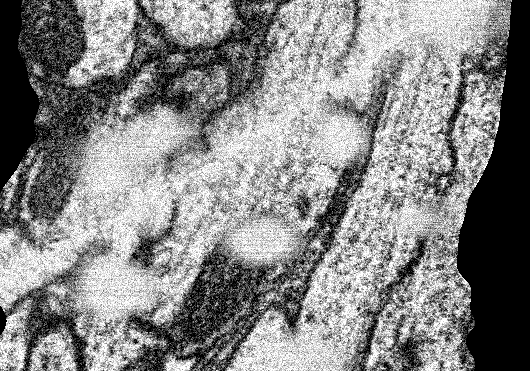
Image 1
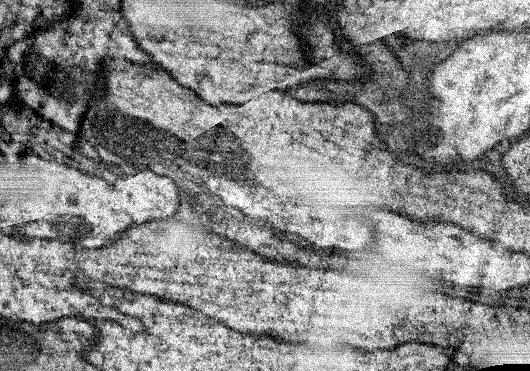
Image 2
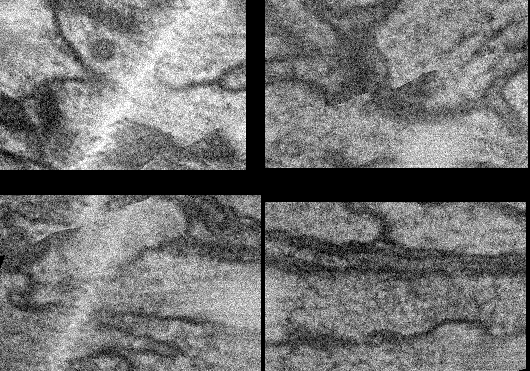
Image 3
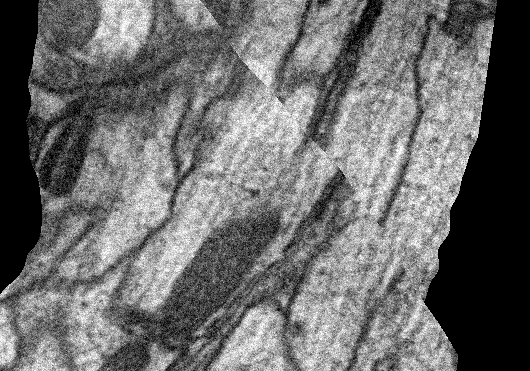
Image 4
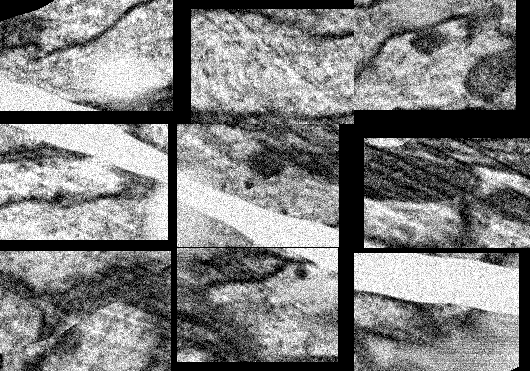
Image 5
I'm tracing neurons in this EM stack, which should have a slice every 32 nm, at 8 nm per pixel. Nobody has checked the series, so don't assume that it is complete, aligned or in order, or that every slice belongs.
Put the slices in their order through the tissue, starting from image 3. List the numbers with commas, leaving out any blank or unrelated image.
3, 2, 4, 5, 1

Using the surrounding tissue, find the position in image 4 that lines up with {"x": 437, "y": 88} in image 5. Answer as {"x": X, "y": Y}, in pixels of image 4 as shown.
{"x": 234, "y": 365}

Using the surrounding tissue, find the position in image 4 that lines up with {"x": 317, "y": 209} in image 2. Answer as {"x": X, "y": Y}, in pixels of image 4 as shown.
{"x": 300, "y": 170}

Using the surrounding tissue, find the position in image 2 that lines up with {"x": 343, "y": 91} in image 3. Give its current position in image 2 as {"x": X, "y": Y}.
{"x": 392, "y": 121}

